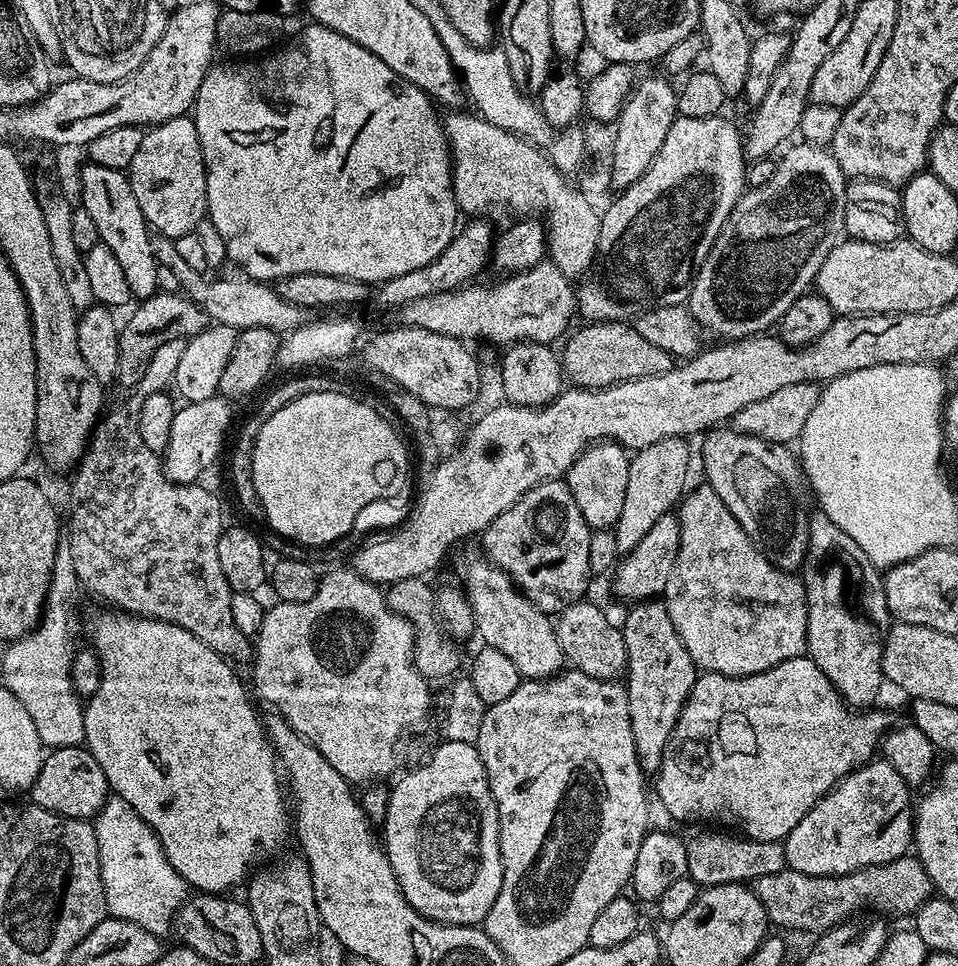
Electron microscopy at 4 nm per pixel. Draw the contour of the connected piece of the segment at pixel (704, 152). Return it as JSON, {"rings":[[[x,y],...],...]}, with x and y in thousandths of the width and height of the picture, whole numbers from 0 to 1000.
{"rings":[[[707,119],[705,126],[699,130],[699,139],[695,139],[695,147],[691,147],[691,155],[678,168],[674,180],[666,184],[658,194],[650,196],[647,203],[635,216],[629,216],[626,225],[626,256],[624,258],[624,269],[626,273],[626,286],[630,289],[630,298],[643,311],[648,311],[651,315],[661,315],[664,321],[675,321],[677,319],[690,319],[691,317],[704,317],[714,315],[718,310],[718,303],[722,301],[722,294],[727,291],[727,282],[737,271],[758,226],[766,217],[768,210],[779,198],[779,163],[777,159],[778,142],[771,137],[762,125],[759,119],[742,120],[741,122],[716,122]]]}

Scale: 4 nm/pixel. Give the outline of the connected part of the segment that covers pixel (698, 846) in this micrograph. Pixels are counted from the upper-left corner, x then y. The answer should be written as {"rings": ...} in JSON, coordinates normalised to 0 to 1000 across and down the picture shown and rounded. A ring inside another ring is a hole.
{"rings":[[[760,859],[747,860],[752,861],[731,861],[716,873],[717,906],[725,915],[742,917],[788,913],[791,909],[800,909],[800,905],[812,905],[819,899],[820,884],[815,871],[783,870],[776,863],[765,863]]]}

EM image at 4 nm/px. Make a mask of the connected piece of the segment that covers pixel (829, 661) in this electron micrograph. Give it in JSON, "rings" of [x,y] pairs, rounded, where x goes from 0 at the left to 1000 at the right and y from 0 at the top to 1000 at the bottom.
{"rings":[[[859,532],[843,535],[843,575],[837,585],[843,620],[841,678],[866,702],[882,729],[902,735],[924,707],[921,694],[923,660],[929,635],[920,589],[904,578],[904,569]]]}

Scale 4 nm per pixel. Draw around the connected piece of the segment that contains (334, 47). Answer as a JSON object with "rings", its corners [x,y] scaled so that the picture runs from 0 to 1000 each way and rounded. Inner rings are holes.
{"rings":[[[326,23],[323,26],[323,29],[314,31],[313,38],[302,50],[296,50],[293,54],[285,53],[275,60],[259,60],[254,64],[240,64],[244,66],[234,66],[231,70],[222,68],[218,70],[215,81],[211,81],[211,89],[207,93],[203,109],[203,123],[207,130],[207,147],[211,151],[213,175],[215,176],[215,201],[217,202],[215,224],[219,232],[221,228],[227,242],[234,247],[234,257],[238,260],[239,267],[248,276],[255,277],[256,283],[254,282],[254,285],[256,287],[269,291],[287,292],[307,284],[353,284],[357,288],[370,288],[389,296],[396,296],[402,290],[415,288],[415,284],[428,284],[432,280],[453,271],[453,267],[457,267],[457,263],[461,263],[461,259],[466,259],[466,255],[472,249],[473,244],[478,239],[478,231],[476,232],[478,216],[476,213],[476,202],[472,196],[472,158],[468,142],[463,140],[460,117],[455,117],[455,114],[457,114],[456,109],[451,100],[443,96],[436,88],[424,85],[424,81],[411,77],[411,72],[407,72],[407,68],[403,68],[403,64],[399,64],[399,60],[386,56],[386,52],[382,52],[382,48],[374,48],[374,43],[365,43],[365,39],[357,39],[357,35],[353,35],[335,25]]]}

